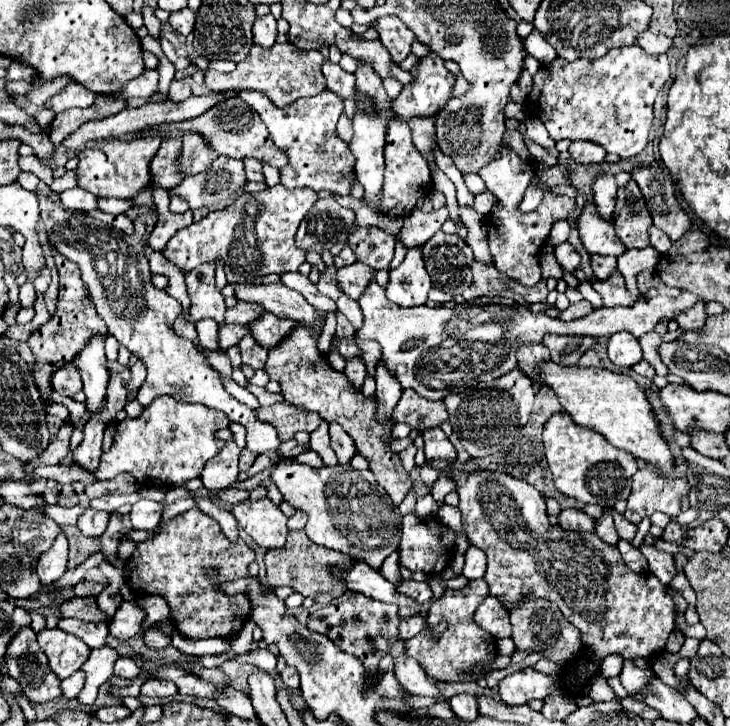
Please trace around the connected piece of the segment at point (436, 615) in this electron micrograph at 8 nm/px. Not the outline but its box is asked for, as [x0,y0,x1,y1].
[406,580,496,682]

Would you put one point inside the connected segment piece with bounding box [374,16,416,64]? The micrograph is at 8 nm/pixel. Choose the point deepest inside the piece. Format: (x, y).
(397, 38)

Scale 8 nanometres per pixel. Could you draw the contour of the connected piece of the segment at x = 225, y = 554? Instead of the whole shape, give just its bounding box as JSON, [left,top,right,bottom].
[124,508,256,640]

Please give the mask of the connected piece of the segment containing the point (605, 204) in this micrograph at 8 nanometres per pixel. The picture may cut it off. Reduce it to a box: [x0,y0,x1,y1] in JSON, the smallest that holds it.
[594,174,616,222]

